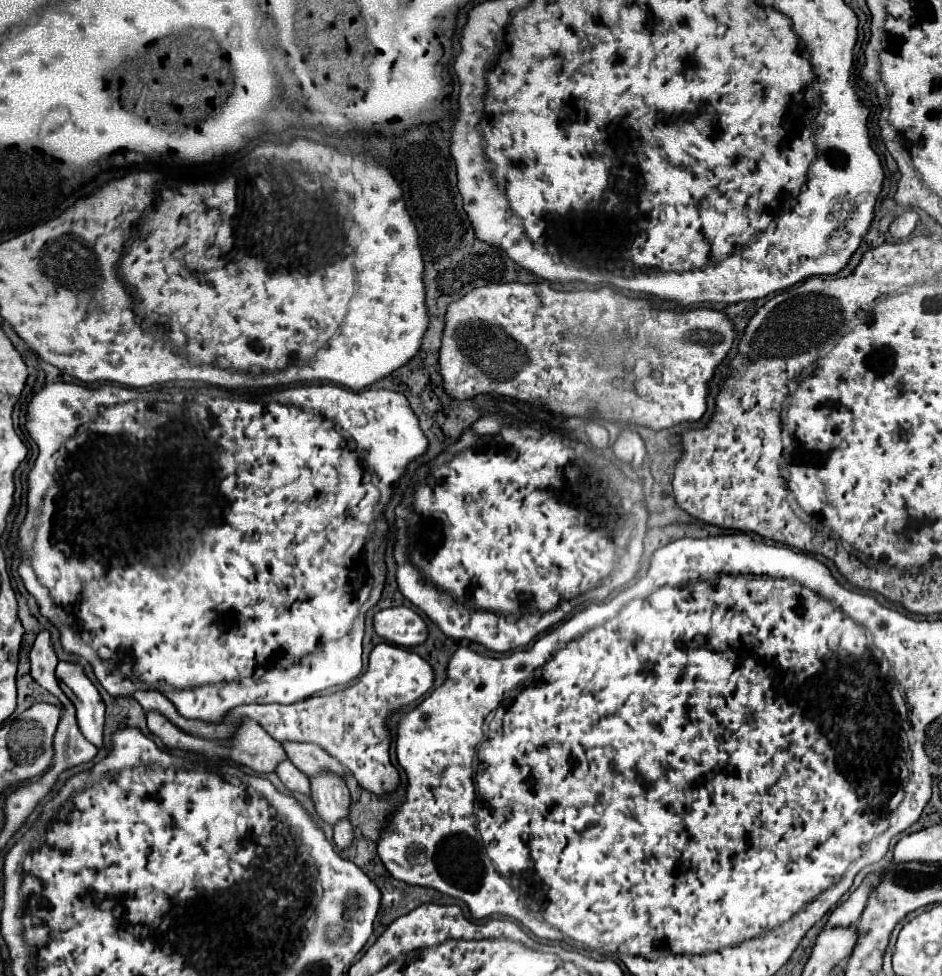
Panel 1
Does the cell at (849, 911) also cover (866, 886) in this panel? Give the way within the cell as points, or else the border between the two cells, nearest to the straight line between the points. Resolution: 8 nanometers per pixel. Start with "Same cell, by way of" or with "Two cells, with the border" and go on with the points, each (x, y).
Same cell, by way of (856, 899)

